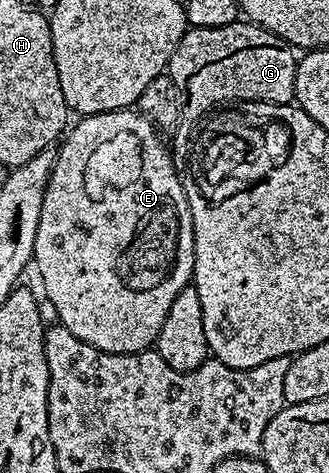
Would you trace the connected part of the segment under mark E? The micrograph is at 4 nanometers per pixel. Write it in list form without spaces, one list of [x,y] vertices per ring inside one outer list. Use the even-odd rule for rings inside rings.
[[[137,108],[91,113],[78,119],[74,130],[72,129],[73,125],[56,149],[50,188],[44,191],[44,207],[40,209],[40,227],[36,231],[32,261],[35,266],[38,264],[38,277],[42,280],[42,289],[46,292],[55,315],[58,316],[55,318],[65,329],[72,331],[76,339],[84,339],[84,343],[105,353],[141,353],[149,350],[157,342],[174,300],[184,291],[186,285],[191,284],[194,275],[194,224],[186,185],[180,173],[178,177],[173,155],[166,150],[165,143],[157,137],[160,133],[158,126]]]

